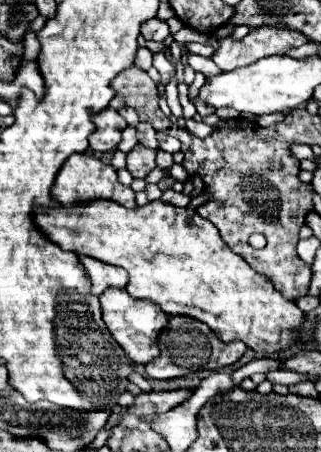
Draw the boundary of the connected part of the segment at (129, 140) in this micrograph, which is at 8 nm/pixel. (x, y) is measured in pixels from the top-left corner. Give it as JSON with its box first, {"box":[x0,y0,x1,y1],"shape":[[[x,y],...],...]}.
{"box":[119,126,137,154],"shape":[[[127,126],[127,128],[123,130],[123,138],[121,138],[121,142],[119,142],[119,150],[127,154],[127,152],[129,152],[135,144],[137,144],[137,138],[135,138],[135,128]]]}

